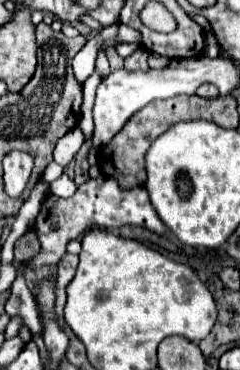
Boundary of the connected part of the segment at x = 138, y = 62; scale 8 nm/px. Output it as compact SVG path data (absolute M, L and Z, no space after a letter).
M137 49L131 57L127 57L127 59L125 59L125 69L127 69L127 71L149 71L147 57L149 57L149 53L147 53L147 51Z

